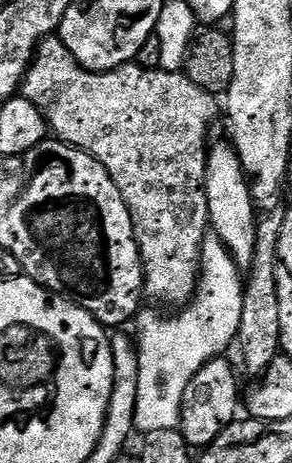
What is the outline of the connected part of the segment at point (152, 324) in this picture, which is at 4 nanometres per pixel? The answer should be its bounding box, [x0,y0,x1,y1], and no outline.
[134,235,245,434]

